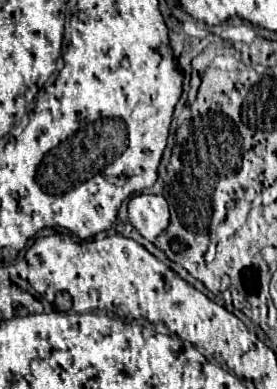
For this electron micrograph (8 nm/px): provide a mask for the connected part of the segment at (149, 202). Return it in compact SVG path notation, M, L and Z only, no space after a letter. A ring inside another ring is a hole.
M136 195L128 203L128 217L136 231L154 241L160 237L170 225L170 209L162 195Z

